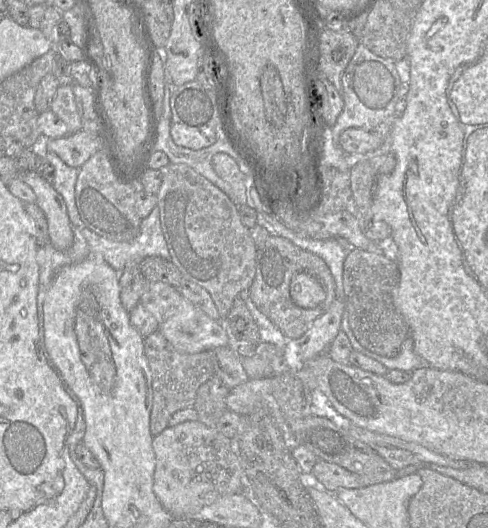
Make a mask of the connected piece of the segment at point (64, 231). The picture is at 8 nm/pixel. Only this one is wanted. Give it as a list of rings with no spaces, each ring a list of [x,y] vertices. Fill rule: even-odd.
[[[19,173],[17,178],[31,187],[36,195],[35,203],[47,220],[49,243],[58,250],[69,249],[73,244],[73,226],[63,197],[39,173]]]

